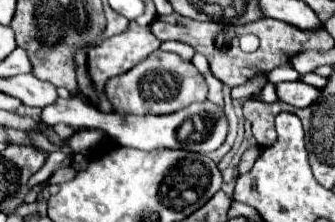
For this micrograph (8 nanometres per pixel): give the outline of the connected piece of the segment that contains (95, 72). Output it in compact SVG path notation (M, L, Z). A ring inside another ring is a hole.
M130 22L130 26L126 28L126 32L118 34L118 36L110 36L106 40L102 40L100 44L92 46L90 52L88 52L88 74L90 74L90 80L94 84L94 90L96 90L96 108L100 112L114 112L112 104L108 102L106 94L104 94L104 86L106 86L106 80L114 78L114 76L120 76L124 72L128 72L130 68L134 68L142 58L146 58L150 52L158 50L160 48L160 40L150 32L150 26L138 26L136 22Z

